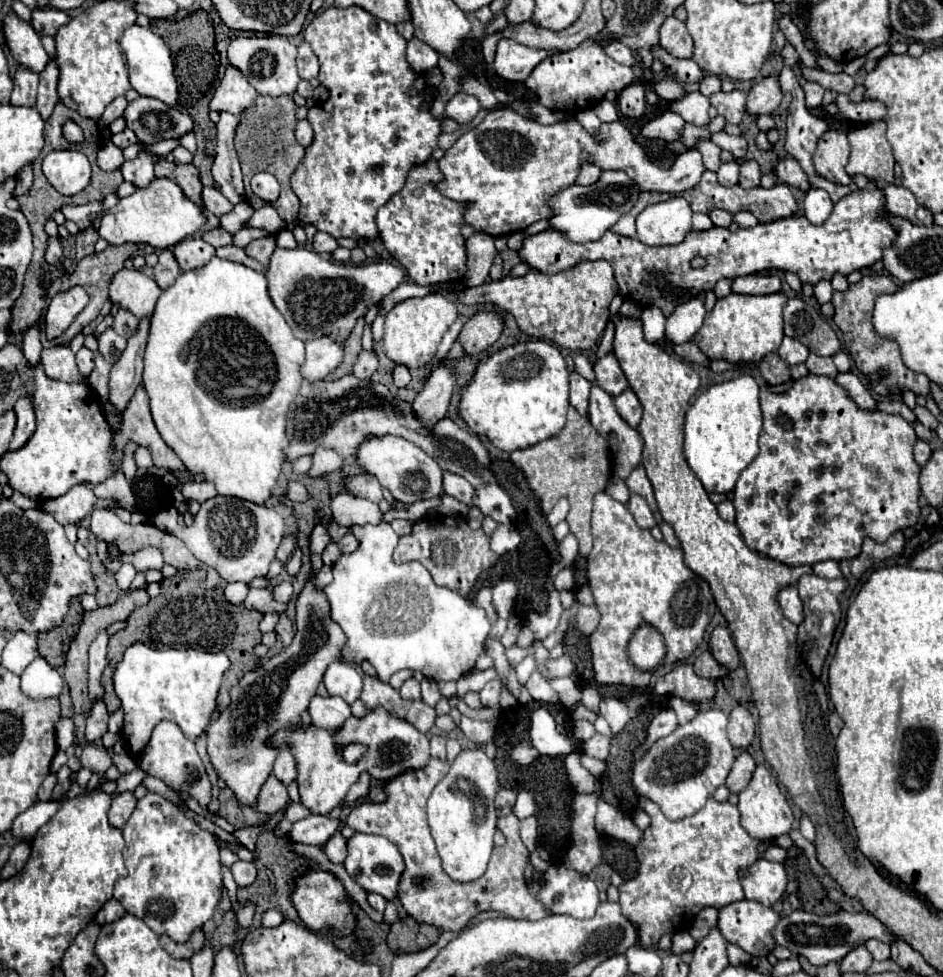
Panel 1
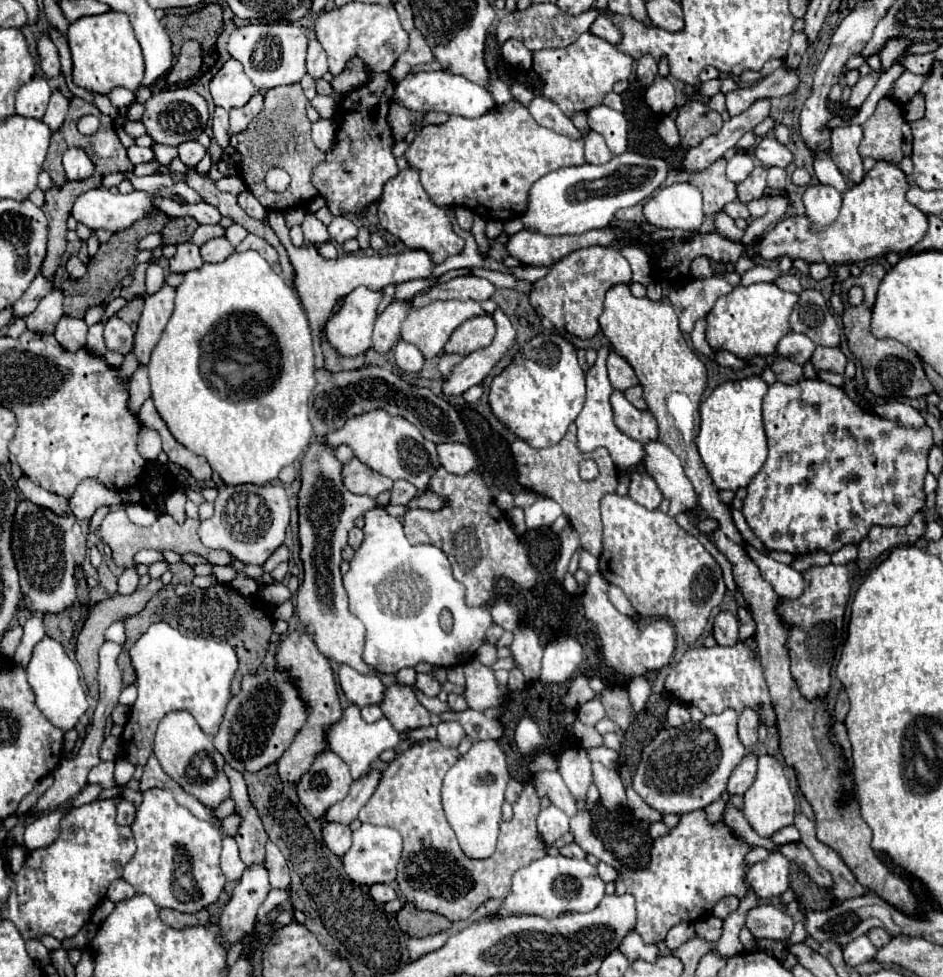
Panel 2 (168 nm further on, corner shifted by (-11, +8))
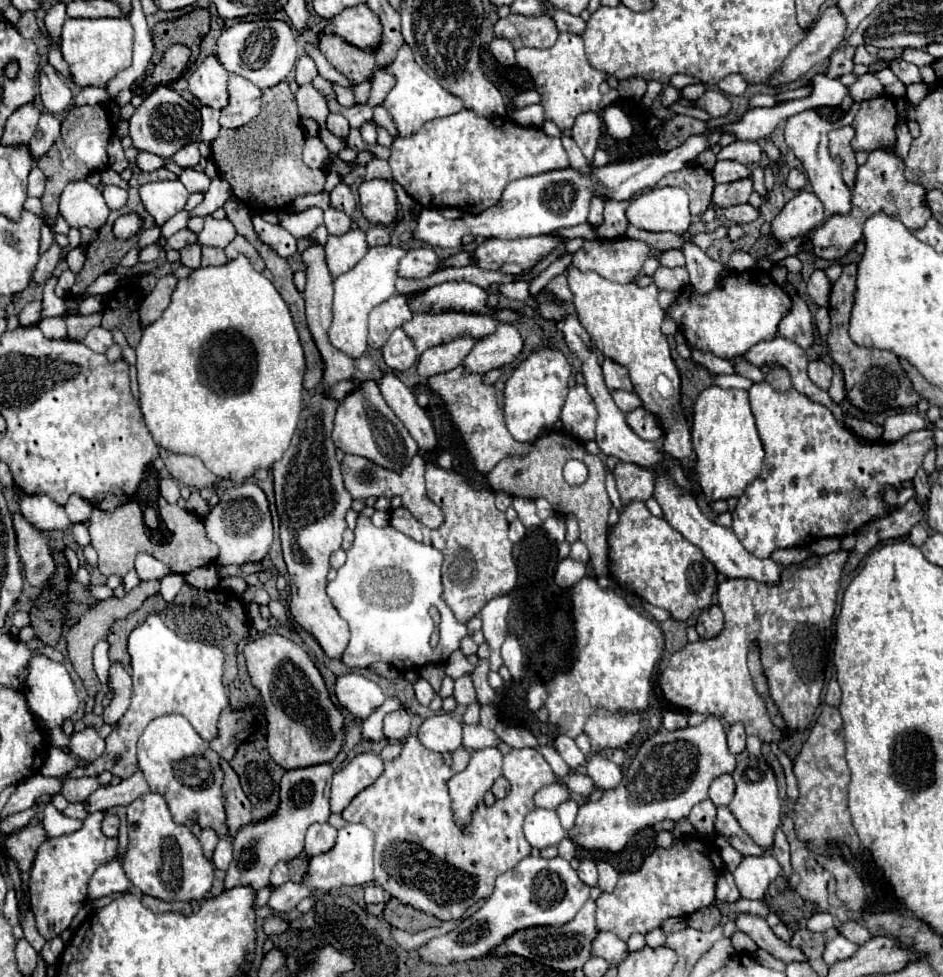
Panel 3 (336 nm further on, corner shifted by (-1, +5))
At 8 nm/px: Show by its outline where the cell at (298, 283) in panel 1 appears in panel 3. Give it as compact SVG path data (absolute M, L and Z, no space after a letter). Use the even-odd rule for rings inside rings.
M415 248L409 250L403 260L399 260L399 276L401 278L427 278L435 272L437 254L431 248Z

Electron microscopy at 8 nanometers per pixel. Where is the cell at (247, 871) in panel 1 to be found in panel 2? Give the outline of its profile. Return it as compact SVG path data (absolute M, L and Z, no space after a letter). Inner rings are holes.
M225 765L225 773L231 781L231 799L235 801L235 813L241 817L241 825L235 833L235 841L241 851L241 859L245 865L257 863L265 859L265 843L269 841L261 817L247 795L245 779L231 765Z

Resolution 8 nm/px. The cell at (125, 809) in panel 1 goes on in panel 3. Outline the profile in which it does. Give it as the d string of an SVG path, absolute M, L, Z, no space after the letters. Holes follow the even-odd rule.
M107 812L105 820L103 820L103 834L105 836L117 836L117 832L119 832L119 816Z

